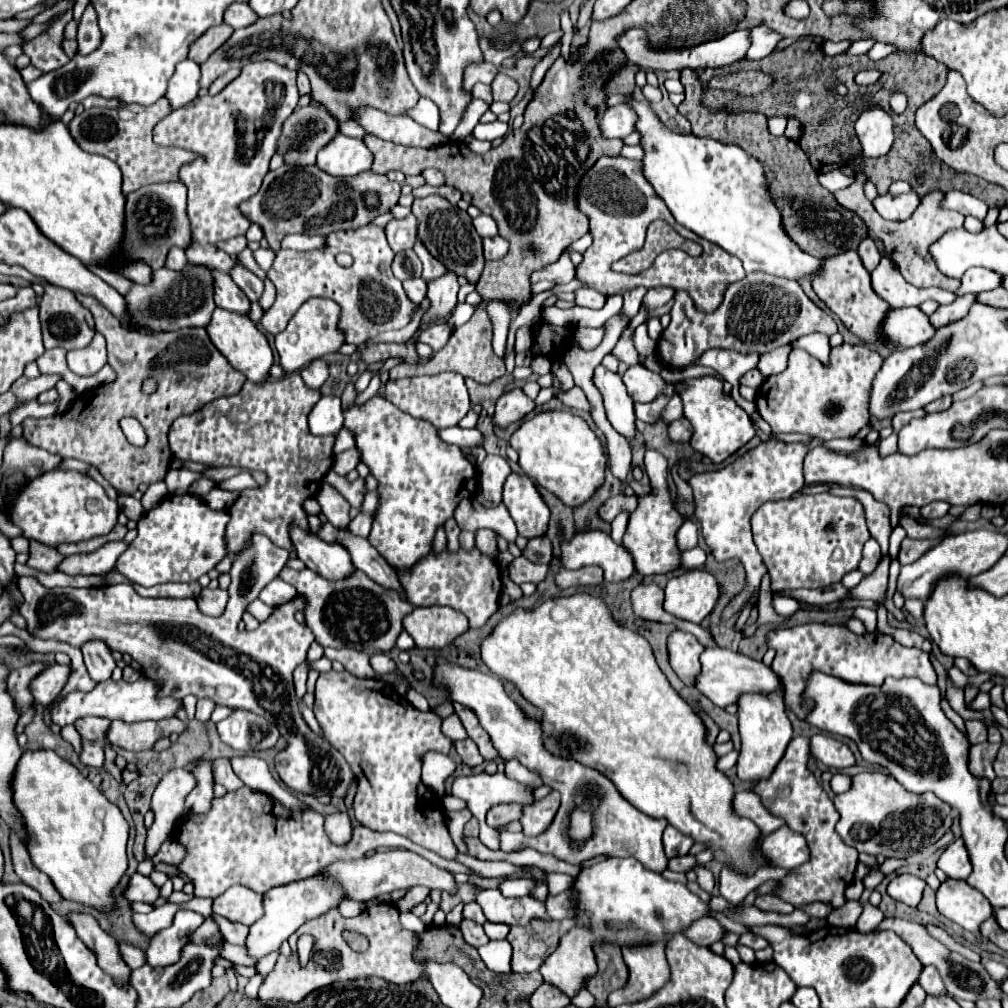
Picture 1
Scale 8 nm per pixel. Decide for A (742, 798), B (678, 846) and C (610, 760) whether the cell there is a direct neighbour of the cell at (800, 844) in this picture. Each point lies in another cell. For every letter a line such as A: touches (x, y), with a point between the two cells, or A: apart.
A: touches (774, 830)
B: apart
C: touches (763, 852)

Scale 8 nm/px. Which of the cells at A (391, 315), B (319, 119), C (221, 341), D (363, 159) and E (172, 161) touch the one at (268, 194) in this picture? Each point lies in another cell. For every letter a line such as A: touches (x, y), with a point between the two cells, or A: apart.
A: touches (348, 229)
B: touches (299, 166)
C: apart
D: touches (340, 176)
E: apart

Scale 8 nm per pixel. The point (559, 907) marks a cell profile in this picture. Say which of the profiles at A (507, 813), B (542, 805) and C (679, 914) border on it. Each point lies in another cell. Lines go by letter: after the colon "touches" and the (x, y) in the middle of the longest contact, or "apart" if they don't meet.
A: apart
B: apart
C: touches (572, 904)

